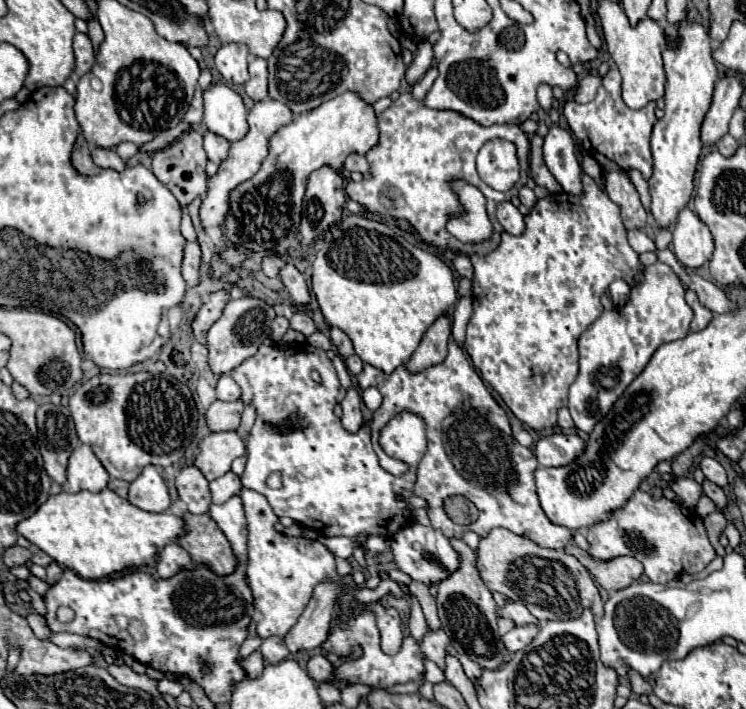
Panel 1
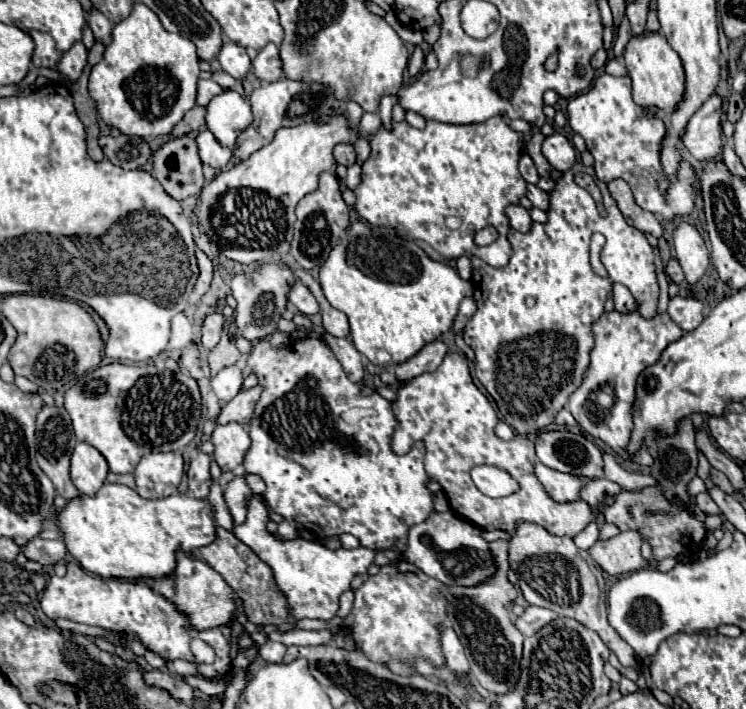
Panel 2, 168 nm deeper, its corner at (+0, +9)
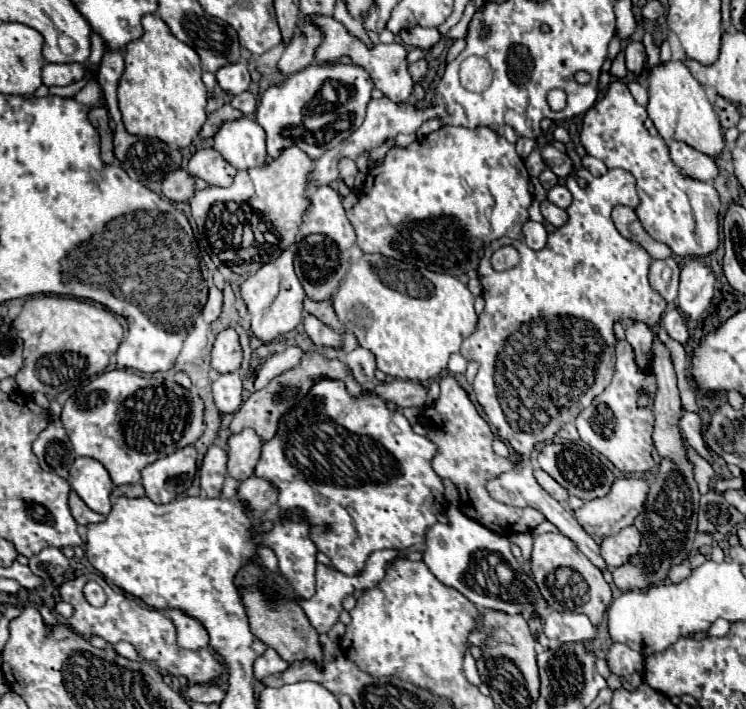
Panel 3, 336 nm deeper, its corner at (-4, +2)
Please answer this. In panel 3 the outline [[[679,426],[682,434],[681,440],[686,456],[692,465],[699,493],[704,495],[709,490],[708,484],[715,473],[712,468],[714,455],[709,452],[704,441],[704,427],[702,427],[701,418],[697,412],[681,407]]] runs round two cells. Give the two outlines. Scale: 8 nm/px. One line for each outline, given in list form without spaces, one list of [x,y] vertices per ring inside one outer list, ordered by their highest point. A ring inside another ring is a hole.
[[[681,407],[679,426],[681,434],[687,439],[687,443],[712,464],[714,455],[707,449],[703,436],[704,427],[702,427],[701,418],[697,412],[688,411],[685,407]]]
[[[681,436],[683,446],[685,448],[686,456],[693,468],[694,479],[696,480],[699,493],[704,495],[709,490],[710,479],[715,475],[712,464],[704,459],[699,453],[693,449],[688,443],[684,436]]]

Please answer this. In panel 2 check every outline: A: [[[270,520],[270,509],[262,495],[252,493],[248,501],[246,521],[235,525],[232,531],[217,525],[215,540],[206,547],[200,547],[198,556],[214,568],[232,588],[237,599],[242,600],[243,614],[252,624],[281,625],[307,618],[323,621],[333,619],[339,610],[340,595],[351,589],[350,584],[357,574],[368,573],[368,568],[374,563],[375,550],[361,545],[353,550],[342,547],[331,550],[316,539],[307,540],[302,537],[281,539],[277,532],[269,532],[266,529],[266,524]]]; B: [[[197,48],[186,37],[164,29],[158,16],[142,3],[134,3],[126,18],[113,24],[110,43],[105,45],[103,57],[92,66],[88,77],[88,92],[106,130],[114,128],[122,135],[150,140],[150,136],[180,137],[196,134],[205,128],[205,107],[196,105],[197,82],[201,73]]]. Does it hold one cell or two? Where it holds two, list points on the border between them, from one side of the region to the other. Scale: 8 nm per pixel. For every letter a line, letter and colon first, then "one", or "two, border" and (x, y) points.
A: two, border (232, 531), (269, 567), (275, 584), (285, 598), (288, 613), (295, 620)
B: two, border (195, 106), (171, 128), (170, 136)

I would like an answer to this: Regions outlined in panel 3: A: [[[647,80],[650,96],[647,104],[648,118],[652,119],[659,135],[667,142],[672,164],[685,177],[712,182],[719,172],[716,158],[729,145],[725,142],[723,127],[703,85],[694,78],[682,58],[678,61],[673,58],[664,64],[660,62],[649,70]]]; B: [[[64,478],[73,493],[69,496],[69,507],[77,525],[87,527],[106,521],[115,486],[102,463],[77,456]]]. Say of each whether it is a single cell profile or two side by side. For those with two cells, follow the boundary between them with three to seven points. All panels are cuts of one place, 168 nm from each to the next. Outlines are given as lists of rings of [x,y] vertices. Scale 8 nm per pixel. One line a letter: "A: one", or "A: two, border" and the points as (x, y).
A: two, border (667, 142), (670, 139), (680, 140), (708, 154), (715, 160)
B: two, border (72, 494), (77, 495), (92, 510), (105, 516)

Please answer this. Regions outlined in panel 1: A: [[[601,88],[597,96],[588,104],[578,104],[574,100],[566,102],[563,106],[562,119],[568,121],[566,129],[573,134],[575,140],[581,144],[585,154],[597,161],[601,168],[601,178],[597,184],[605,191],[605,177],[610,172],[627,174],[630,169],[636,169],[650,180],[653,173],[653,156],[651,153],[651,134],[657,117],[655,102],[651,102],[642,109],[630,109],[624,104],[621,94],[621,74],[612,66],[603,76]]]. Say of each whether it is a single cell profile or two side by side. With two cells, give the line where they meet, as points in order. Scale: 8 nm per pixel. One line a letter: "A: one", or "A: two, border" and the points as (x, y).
A: one

